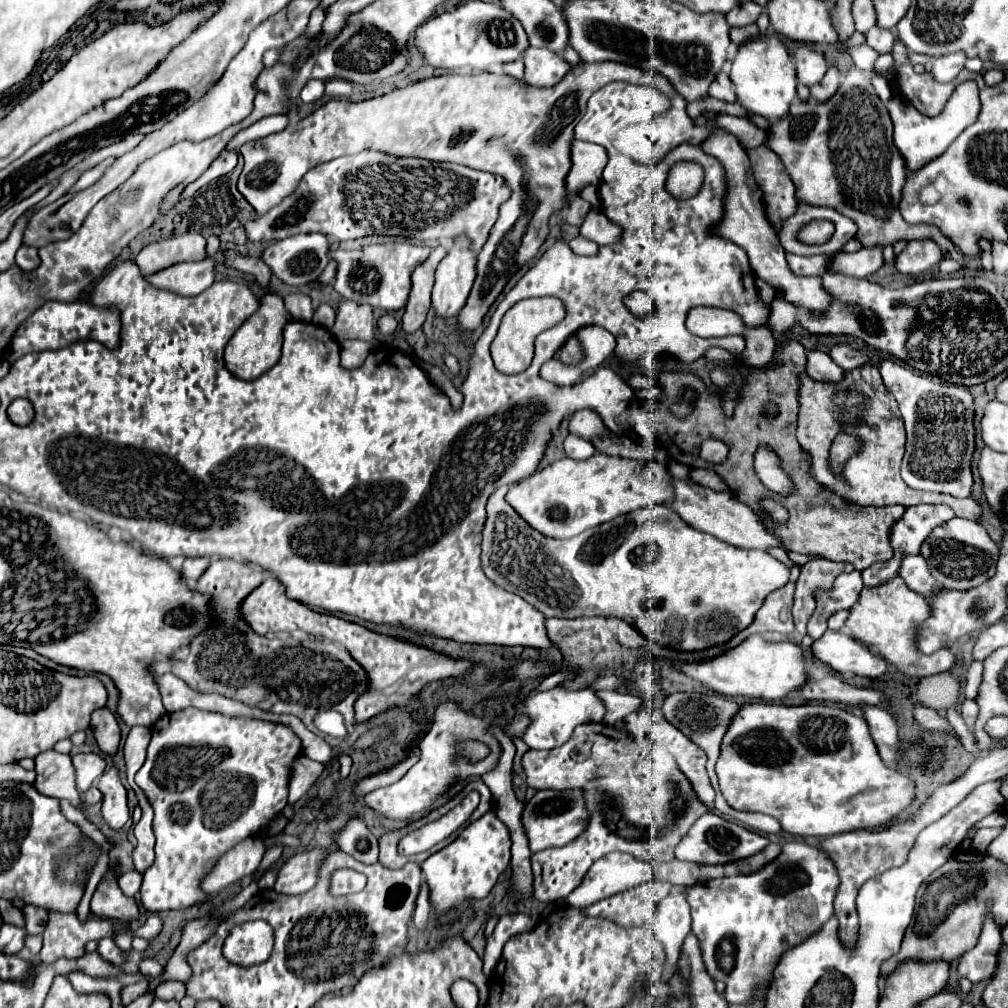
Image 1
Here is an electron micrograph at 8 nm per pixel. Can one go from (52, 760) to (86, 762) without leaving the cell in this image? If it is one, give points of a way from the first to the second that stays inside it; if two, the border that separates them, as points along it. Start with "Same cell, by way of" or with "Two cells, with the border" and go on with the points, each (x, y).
Two cells, with the border (71, 754), (72, 763), (75, 767), (76, 789), (82, 797)

